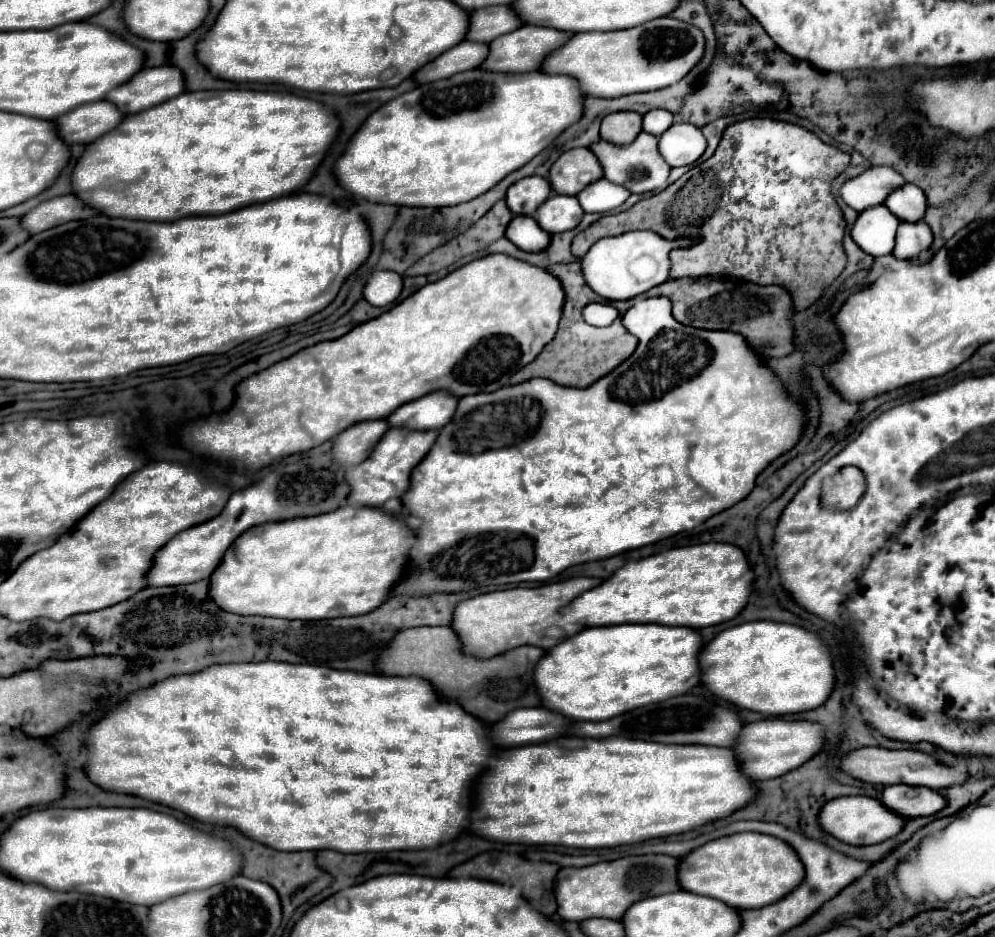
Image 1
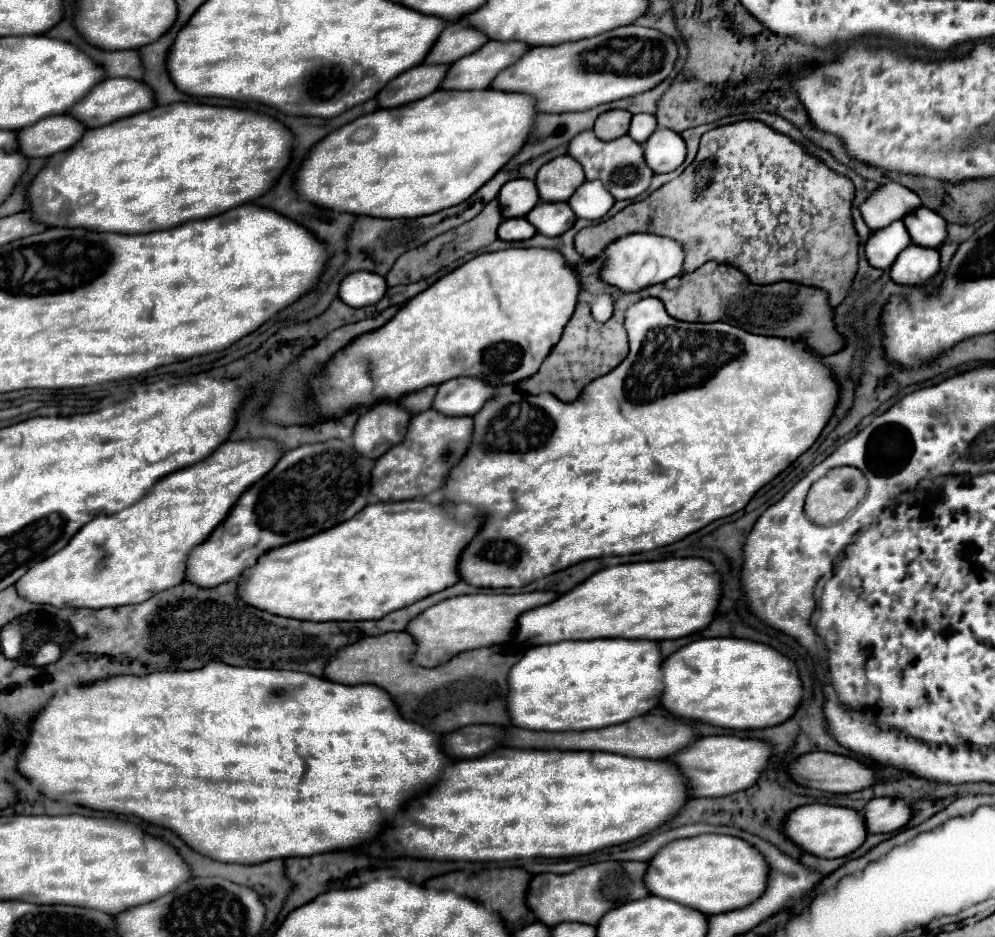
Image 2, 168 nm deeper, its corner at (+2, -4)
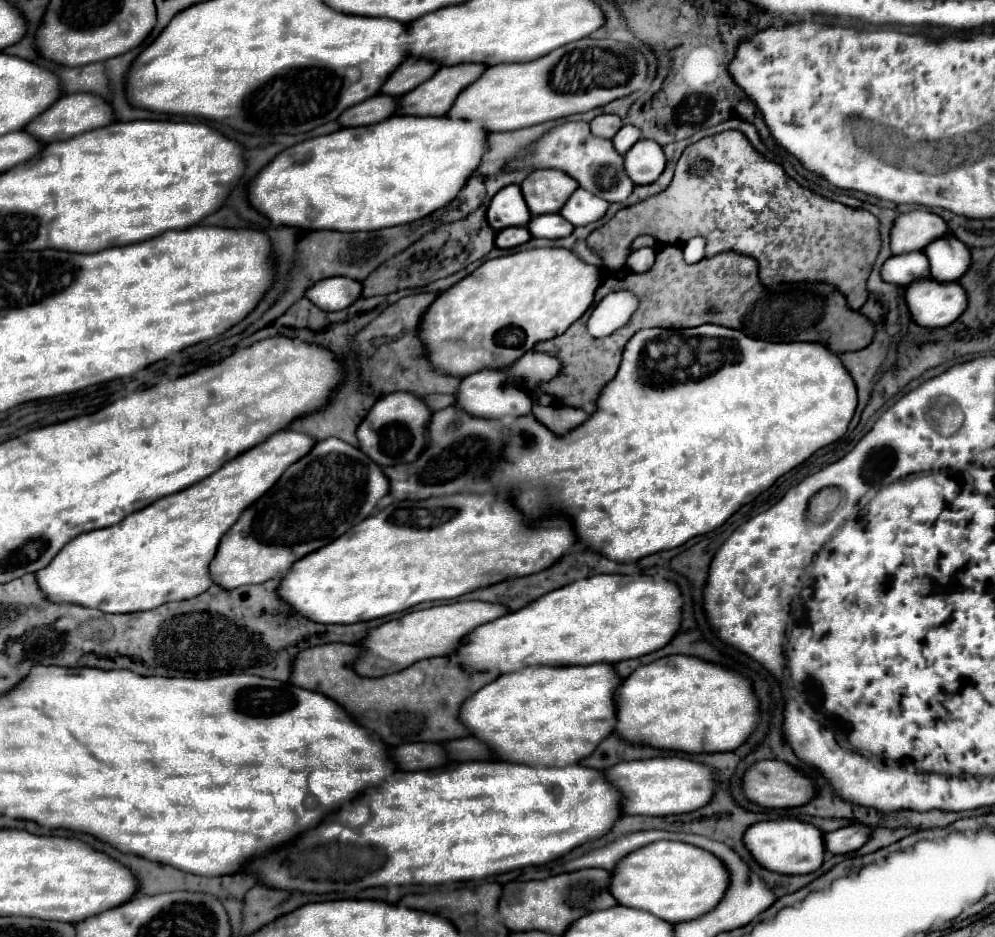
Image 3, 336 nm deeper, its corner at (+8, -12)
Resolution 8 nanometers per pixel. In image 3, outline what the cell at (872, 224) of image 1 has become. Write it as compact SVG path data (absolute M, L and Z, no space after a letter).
M920 252L894 254L882 264L880 276L884 282L904 286L908 284L908 280L914 280L916 276L928 276L928 260Z

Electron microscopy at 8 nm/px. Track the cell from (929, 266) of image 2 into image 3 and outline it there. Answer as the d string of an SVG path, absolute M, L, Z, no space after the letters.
M918 278L904 286L904 302L916 324L942 328L964 312L966 292L956 282Z

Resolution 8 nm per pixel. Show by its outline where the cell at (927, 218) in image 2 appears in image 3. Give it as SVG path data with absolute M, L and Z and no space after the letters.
M950 234L930 242L922 252L930 260L934 280L958 280L970 266L968 246Z

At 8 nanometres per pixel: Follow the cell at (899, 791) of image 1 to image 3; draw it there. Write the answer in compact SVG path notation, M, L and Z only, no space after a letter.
M850 824L826 834L826 850L830 854L848 854L862 848L872 838L874 828L866 824Z

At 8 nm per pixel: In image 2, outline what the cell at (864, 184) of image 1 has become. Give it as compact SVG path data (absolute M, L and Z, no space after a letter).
M890 182L886 186L880 186L872 196L868 196L860 210L872 230L882 230L894 220L904 220L910 212L918 210L920 206L922 200L918 200L916 192L896 182Z

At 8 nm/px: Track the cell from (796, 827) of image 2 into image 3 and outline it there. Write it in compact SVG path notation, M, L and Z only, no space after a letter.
M780 818L780 820L758 822L746 830L744 842L760 866L774 870L774 872L780 872L780 874L816 872L824 864L824 858L826 858L824 832L820 828L816 828L814 824L802 822L796 818Z

